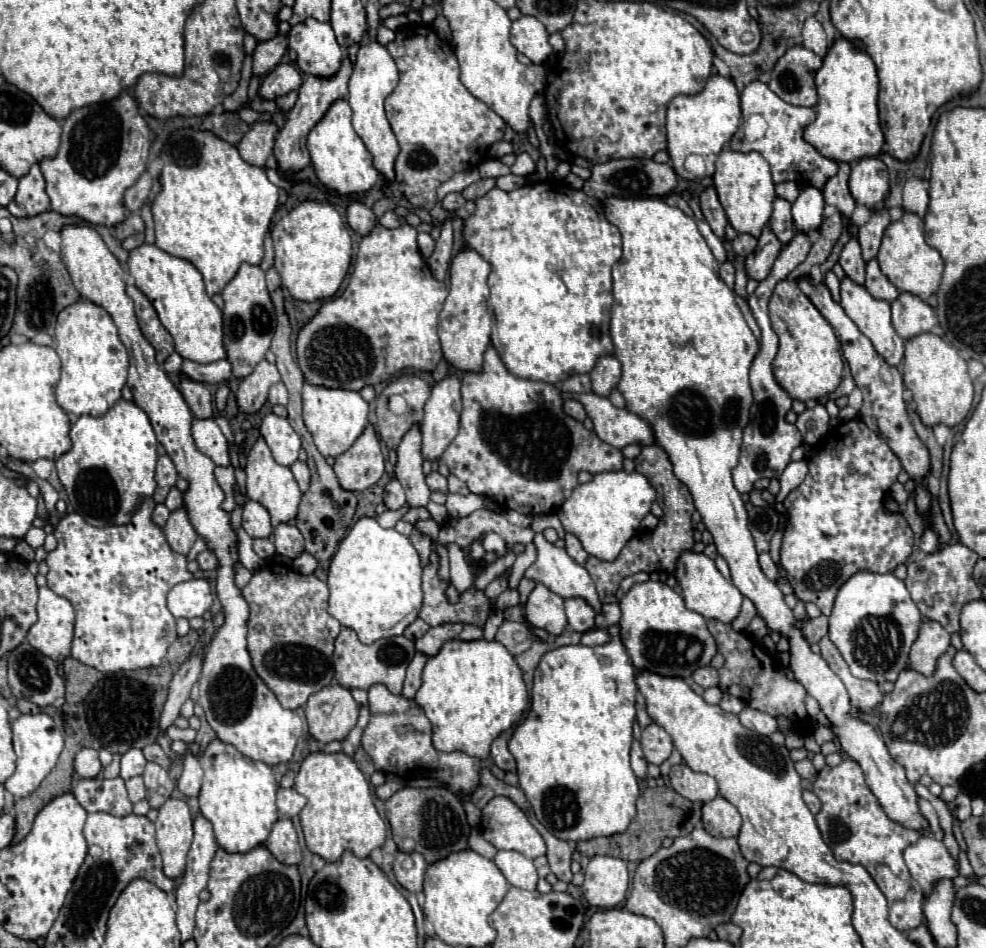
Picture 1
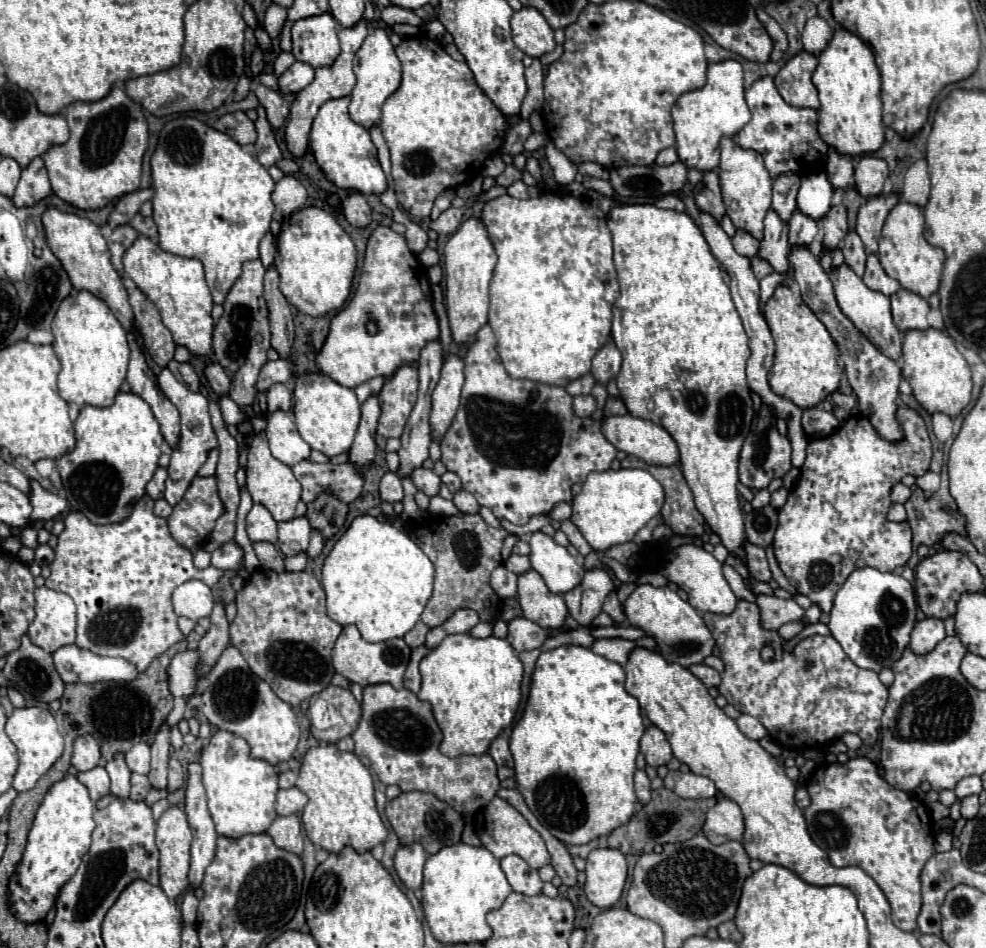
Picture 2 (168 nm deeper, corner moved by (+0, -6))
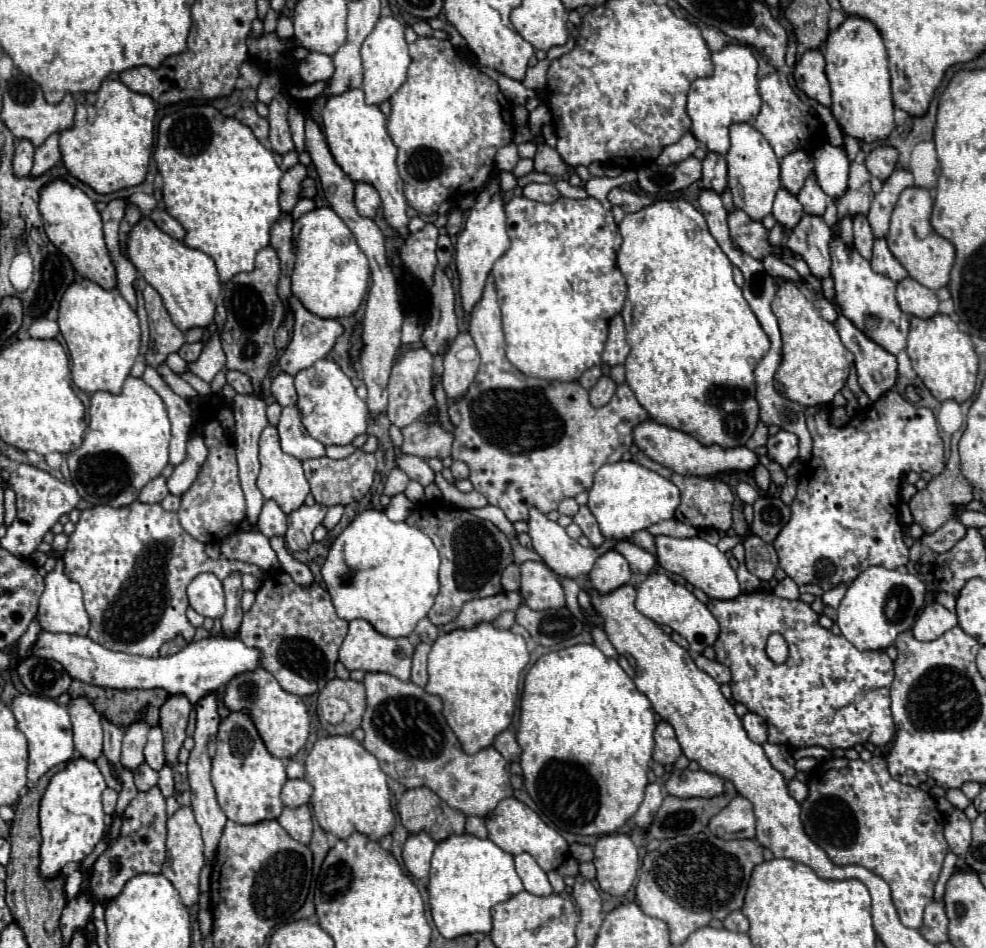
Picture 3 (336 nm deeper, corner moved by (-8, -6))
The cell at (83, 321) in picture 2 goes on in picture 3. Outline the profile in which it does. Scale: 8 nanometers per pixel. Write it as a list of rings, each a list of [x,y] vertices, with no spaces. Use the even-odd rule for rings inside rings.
[[[88,279],[72,283],[62,297],[58,325],[68,345],[71,381],[74,381],[74,385],[88,395],[96,391],[108,391],[112,395],[118,395],[122,383],[130,375],[130,369],[140,349],[138,315],[122,299],[120,291],[106,291],[98,283]]]

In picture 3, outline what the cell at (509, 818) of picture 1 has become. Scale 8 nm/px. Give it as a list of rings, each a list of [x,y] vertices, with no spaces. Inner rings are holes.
[[[514,797],[502,799],[498,803],[498,807],[494,811],[490,811],[490,815],[486,815],[484,821],[488,827],[490,841],[494,841],[498,847],[502,847],[510,855],[530,853],[544,871],[556,869],[564,861],[564,855],[568,857],[568,843],[564,841],[564,837],[559,831],[555,827],[546,825],[538,817],[536,811],[532,811],[530,807],[526,807],[524,803],[520,803]]]

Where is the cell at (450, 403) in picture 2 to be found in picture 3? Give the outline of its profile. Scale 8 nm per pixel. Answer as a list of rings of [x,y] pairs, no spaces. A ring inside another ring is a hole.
[[[460,333],[444,355],[442,385],[446,397],[458,401],[470,387],[480,365],[480,355],[468,333]]]

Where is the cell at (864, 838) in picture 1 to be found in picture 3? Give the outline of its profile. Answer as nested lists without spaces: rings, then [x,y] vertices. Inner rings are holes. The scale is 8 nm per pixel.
[[[846,757],[822,761],[810,773],[808,787],[810,795],[802,803],[802,823],[808,837],[820,845],[836,865],[854,863],[880,875],[892,889],[892,901],[900,921],[910,929],[920,929],[924,907],[934,899],[934,885],[948,853],[948,843],[942,833],[944,817],[936,801],[926,791],[892,779],[884,757],[872,757],[870,761],[850,761]]]

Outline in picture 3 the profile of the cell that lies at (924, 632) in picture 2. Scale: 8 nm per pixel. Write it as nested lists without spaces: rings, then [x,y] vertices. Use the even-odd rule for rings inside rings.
[[[932,603],[924,607],[922,615],[912,627],[912,633],[918,641],[934,641],[956,625],[958,625],[958,619],[954,613],[950,613],[940,603]]]

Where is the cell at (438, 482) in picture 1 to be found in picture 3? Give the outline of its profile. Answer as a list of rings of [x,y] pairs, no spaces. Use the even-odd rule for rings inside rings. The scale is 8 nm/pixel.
[[[400,455],[396,459],[398,467],[414,481],[418,481],[420,485],[430,485],[434,483],[434,471],[428,467],[426,459],[416,457],[416,455]]]

